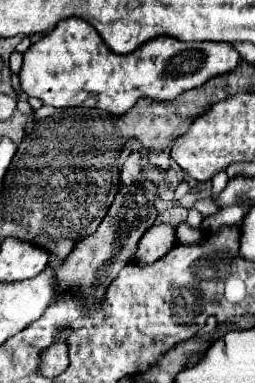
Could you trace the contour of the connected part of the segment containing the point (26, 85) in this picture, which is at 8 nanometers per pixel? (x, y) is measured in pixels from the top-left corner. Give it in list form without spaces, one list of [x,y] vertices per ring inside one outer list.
[[[69,17],[59,21],[51,33],[41,37],[35,45],[31,45],[25,51],[23,69],[19,77],[21,77],[21,89],[29,97],[37,97],[49,107],[87,107],[87,109],[95,107],[101,111],[109,111],[113,115],[123,115],[135,105],[139,97],[171,101],[183,91],[189,91],[193,87],[207,83],[211,77],[233,71],[237,63],[239,63],[239,53],[233,49],[233,45],[209,45],[207,41],[183,43],[171,37],[155,37],[143,43],[133,53],[119,55],[119,53],[113,53],[101,41],[99,33],[87,21],[81,21],[81,17]]]

